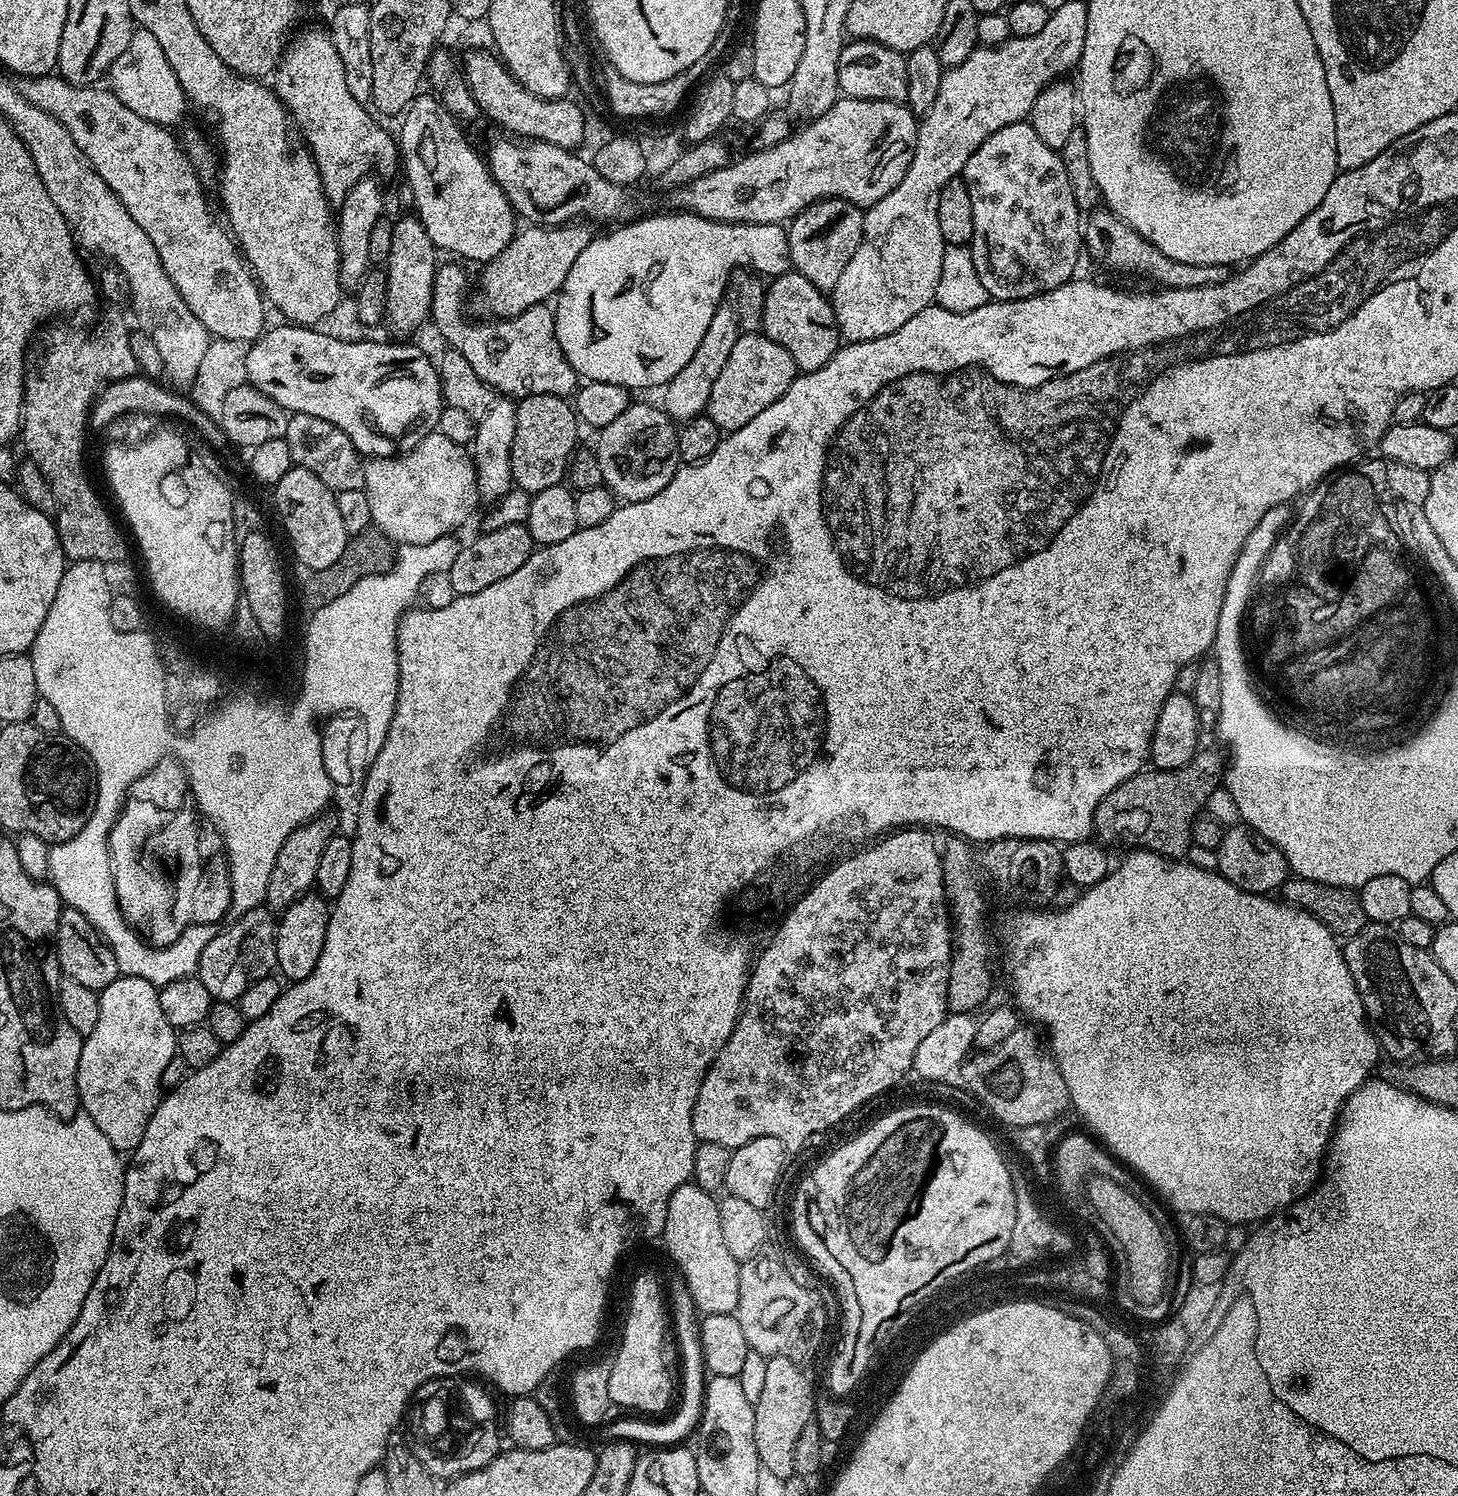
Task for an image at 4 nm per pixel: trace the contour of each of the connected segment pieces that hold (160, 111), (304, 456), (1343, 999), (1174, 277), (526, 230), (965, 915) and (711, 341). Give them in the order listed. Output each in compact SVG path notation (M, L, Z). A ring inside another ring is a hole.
M141 31L131 48L127 48L117 60L109 66L106 73L107 87L134 114L142 114L155 124L173 126L184 116L186 97L178 82L178 74L170 70L170 62L166 62L166 54L162 54L162 46L158 46L154 34Z
M293 412L288 417L284 441L290 450L290 458L297 468L310 470L310 474L318 474L326 486L337 493L342 490L358 490L364 487L365 461L356 451L354 442L346 438L338 426L326 422L326 418L314 418L314 414Z
M1143 850L1129 852L1132 853L1117 868L1115 865L1106 878L1102 878L1091 888L1083 889L1072 905L1049 910L1050 912L1016 912L1005 922L1004 944L1008 949L1004 952L1004 960L1008 963L1008 976L1012 979L1012 982L1010 981L1011 995L1014 997L1015 1007L1027 1019L1029 1016L1033 1020L1029 1020L1033 1025L1039 1026L1046 1033L1047 1047L1056 1059L1057 1066L1060 1067L1062 1078L1066 1078L1068 1099L1074 1112L1076 1108L1077 1114L1088 1123L1089 1129L1087 1128L1087 1131L1099 1140L1121 1164L1131 1169L1157 1196L1163 1198L1169 1205L1172 1203L1177 1208L1177 1213L1214 1214L1218 1218L1222 1218L1224 1223L1229 1226L1235 1226L1235 1224L1250 1224L1249 1226L1252 1226L1288 1208L1297 1198L1303 1197L1313 1187L1314 1182L1321 1179L1322 1165L1328 1154L1328 1144L1332 1140L1332 1131L1336 1128L1336 1121L1340 1119L1340 1112L1344 1109L1344 1104L1350 1098L1350 1094L1354 1094L1354 1090L1367 1084L1375 1073L1372 1071L1375 1070L1376 1063L1378 1063L1377 1068L1381 1063L1382 1049L1364 1018L1362 998L1358 998L1354 978L1350 978L1350 970L1344 961L1341 941L1333 936L1329 928L1322 926L1322 922L1318 922L1318 918L1301 912L1298 908L1292 908L1279 899L1269 898L1258 892L1243 892L1238 886L1234 886L1234 882L1230 882L1225 876L1220 875L1219 871L1199 868L1188 863L1184 858L1160 856L1157 852Z
M1107 210L1089 211L1086 223L1082 228L1082 244L1100 264L1113 268L1116 272L1133 272L1136 276L1149 276L1157 280L1160 288L1177 288L1190 290L1202 286L1214 286L1226 282L1234 274L1230 264L1191 264L1190 262L1174 262L1158 250L1148 240L1136 233L1126 222L1122 222L1116 215Z
M588 222L521 227L506 250L483 265L480 300L489 317L517 316L530 310L530 306L551 301L566 282L566 274L570 274L570 266L574 266L578 254L582 254L594 239L592 228Z
M955 834L947 839L942 844L940 861L954 937L948 1010L949 1013L973 1013L974 1008L983 1009L986 996L994 985L992 948L984 941L984 915L988 912L984 887L993 884L1002 895L1012 900L1051 901L1062 877L1062 856L1051 840L994 840L981 847L979 843Z
M721 303L714 318L710 318L710 327L706 329L698 350L694 350L694 358L690 358L690 362L686 362L686 366L682 366L682 370L678 370L678 374L674 374L672 381L663 389L662 407L673 421L693 420L707 409L710 402L710 390L714 390L714 382L718 379L719 372L726 367L730 350L734 350L734 342L738 342L741 335L738 314L731 303Z

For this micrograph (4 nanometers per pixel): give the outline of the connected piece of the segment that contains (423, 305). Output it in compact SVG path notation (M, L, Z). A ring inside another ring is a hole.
M409 214L393 223L394 239L390 245L390 258L386 265L388 297L386 298L386 324L396 332L412 332L429 319L432 311L432 291L438 267L438 249L430 242L430 234L422 226L419 216Z

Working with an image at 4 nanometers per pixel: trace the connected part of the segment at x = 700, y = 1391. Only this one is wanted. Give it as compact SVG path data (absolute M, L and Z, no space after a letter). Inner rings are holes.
M671 1273L671 1277L666 1280L666 1290L668 1293L668 1306L670 1309L670 1320L673 1333L676 1332L680 1356L682 1358L682 1394L680 1404L670 1420L660 1422L648 1422L646 1418L632 1418L636 1420L618 1420L605 1427L607 1439L616 1442L629 1442L632 1444L648 1444L644 1446L672 1446L681 1443L682 1438L689 1436L699 1425L700 1415L703 1412L704 1385L706 1383L706 1369L702 1358L701 1332L700 1332L700 1312L693 1301L693 1296L685 1284L684 1277L680 1273Z

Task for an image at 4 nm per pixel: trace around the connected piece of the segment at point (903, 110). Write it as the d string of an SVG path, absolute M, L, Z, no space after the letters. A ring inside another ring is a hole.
M837 98L826 114L807 121L801 132L799 129L769 148L752 150L749 156L733 159L725 168L675 189L671 207L723 224L784 224L819 200L845 200L867 210L902 182L914 158L917 127L918 118L907 103Z

